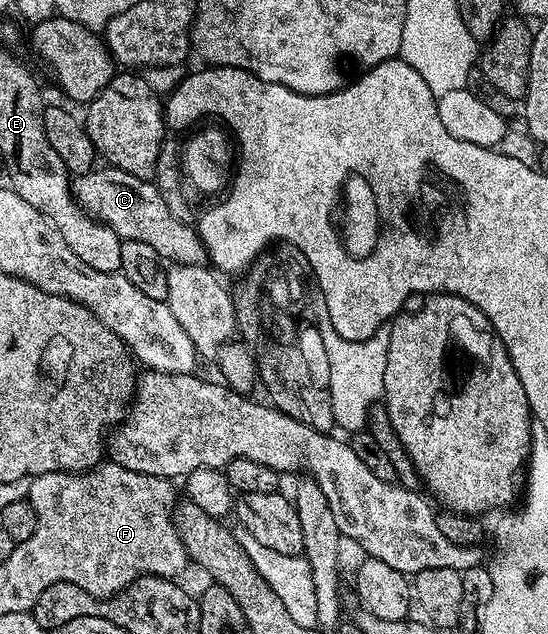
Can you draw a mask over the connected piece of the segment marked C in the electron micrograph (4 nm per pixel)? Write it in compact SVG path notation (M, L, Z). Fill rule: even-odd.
M98 165L94 170L77 176L72 190L74 200L93 219L107 223L123 240L144 241L144 245L152 245L158 256L171 264L202 265L207 262L206 250L197 230L174 216L172 208L151 180L132 177L132 173L124 173L124 169L119 167Z

